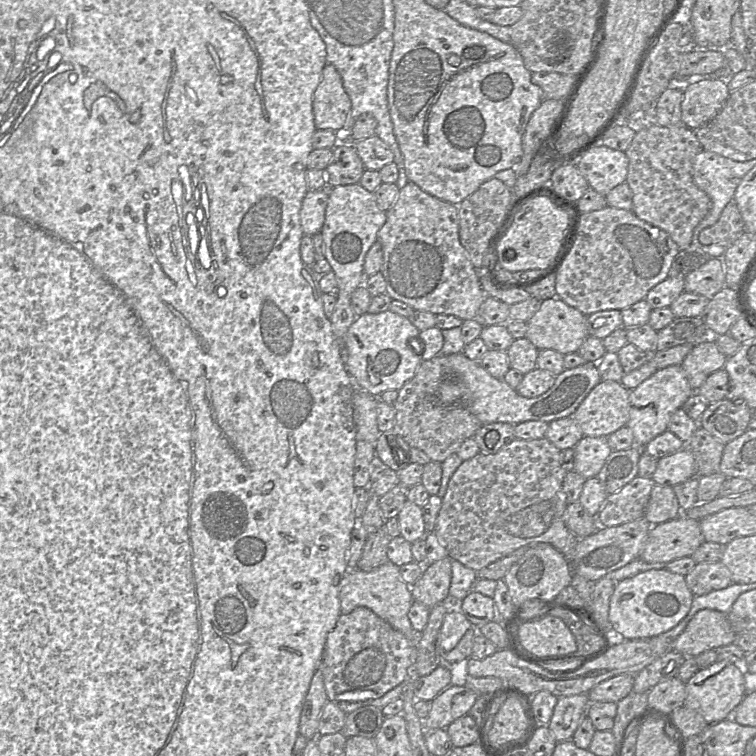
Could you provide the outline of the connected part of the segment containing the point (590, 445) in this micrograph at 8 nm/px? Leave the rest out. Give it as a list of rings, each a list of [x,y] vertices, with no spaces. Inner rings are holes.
[[[584,436],[573,449],[574,470],[585,479],[597,477],[613,452],[607,437]]]

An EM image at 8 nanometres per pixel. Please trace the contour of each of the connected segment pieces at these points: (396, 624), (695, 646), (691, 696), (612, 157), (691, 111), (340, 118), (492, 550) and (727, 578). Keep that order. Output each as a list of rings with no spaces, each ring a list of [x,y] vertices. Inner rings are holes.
[[[390,561],[372,571],[362,571],[358,568],[348,569],[340,590],[341,614],[348,614],[357,607],[369,608],[394,629],[403,633],[410,641],[416,641],[418,651],[418,635],[421,633],[417,633],[413,629],[408,617],[413,601],[411,587],[402,580],[399,567]]]
[[[711,609],[698,611],[683,632],[672,641],[672,650],[686,656],[701,654],[707,650],[735,643],[737,634],[733,631],[727,614]]]
[[[718,661],[698,670],[686,683],[686,699],[683,706],[700,713],[707,725],[731,718],[736,707],[746,695],[745,670],[741,664]]]
[[[595,145],[575,164],[589,187],[602,196],[626,180],[628,158],[623,151]]]
[[[719,79],[689,84],[683,91],[681,123],[692,130],[705,125],[723,108],[729,94],[727,84]]]
[[[327,63],[313,96],[314,123],[317,130],[343,132],[351,109],[351,99],[334,65]]]
[[[546,437],[540,439],[515,438],[494,454],[483,454],[479,452],[471,459],[463,461],[453,473],[448,482],[446,493],[442,498],[441,509],[437,516],[434,532],[436,533],[440,544],[447,550],[448,556],[451,560],[455,559],[464,566],[471,568],[476,572],[482,568],[485,568],[489,564],[494,563],[497,560],[511,554],[513,551],[522,546],[537,543],[548,543],[558,549],[564,555],[571,567],[571,563],[575,558],[575,550],[579,538],[567,528],[563,520],[567,503],[562,484],[567,472],[568,471],[563,468],[561,463],[561,450],[553,445]]]
[[[721,561],[696,564],[685,581],[694,596],[721,590],[733,583],[730,571]]]

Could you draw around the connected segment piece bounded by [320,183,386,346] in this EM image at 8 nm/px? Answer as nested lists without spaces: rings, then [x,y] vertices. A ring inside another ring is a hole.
[[[359,183],[330,187],[328,191],[325,221],[320,233],[323,237],[325,259],[338,284],[336,306],[330,322],[335,337],[343,346],[343,339],[356,317],[352,310],[351,295],[365,280],[364,259],[377,240],[378,231],[386,222],[386,212],[378,207],[374,194]]]

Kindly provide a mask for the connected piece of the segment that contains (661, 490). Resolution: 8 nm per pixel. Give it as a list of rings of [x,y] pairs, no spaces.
[[[656,484],[651,491],[644,518],[651,525],[657,525],[679,515],[681,508],[673,487]]]

